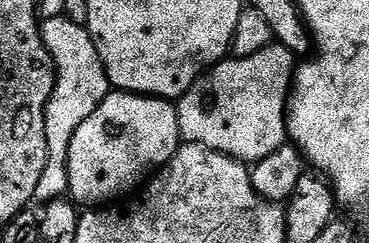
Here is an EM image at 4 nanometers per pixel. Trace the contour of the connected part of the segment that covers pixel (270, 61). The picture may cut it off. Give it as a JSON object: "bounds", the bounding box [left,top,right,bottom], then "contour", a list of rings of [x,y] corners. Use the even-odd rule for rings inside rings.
{"bounds":[178,45,296,165],"contour":[[[272,45],[261,49],[261,53],[253,53],[253,57],[249,57],[246,61],[231,61],[218,69],[208,70],[186,91],[182,99],[178,100],[180,136],[188,143],[200,143],[214,151],[232,155],[248,165],[269,157],[269,153],[284,146],[287,139],[287,101],[296,66],[296,55],[289,49]],[[247,75],[255,75],[255,135],[247,128],[247,119],[239,108],[239,102],[243,99],[242,91],[247,87]]]}

